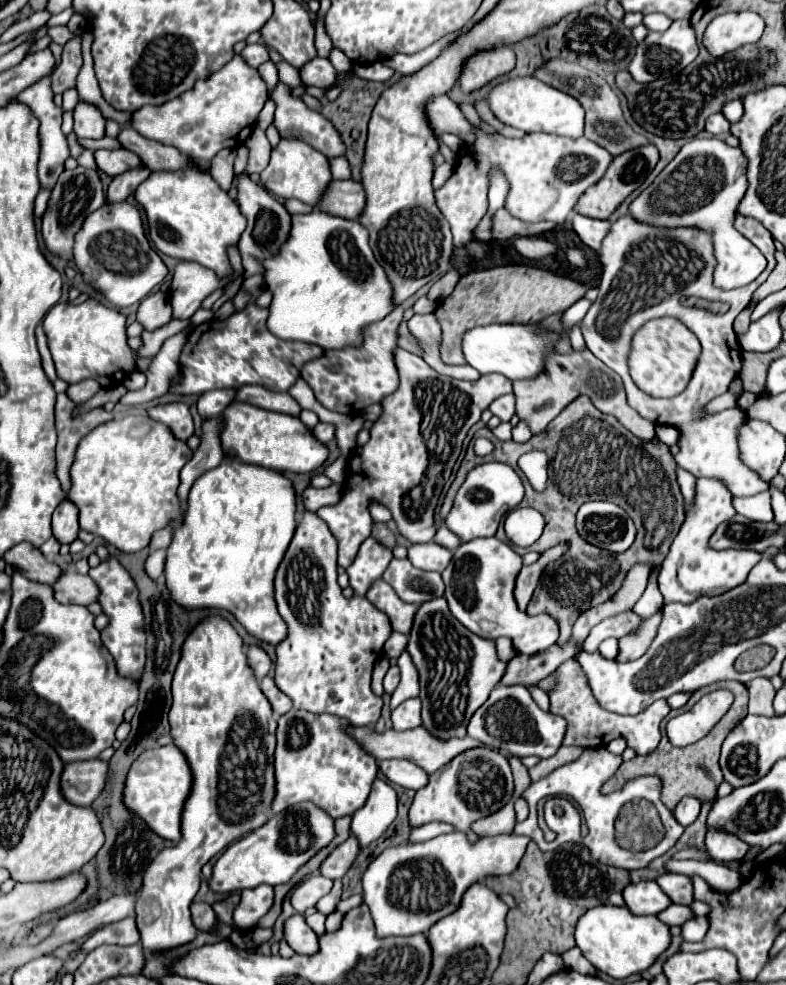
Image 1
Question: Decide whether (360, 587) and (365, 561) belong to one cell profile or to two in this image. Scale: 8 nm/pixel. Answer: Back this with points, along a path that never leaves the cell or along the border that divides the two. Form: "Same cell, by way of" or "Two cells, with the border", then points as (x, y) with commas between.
Same cell, by way of (366, 582), (358, 572)

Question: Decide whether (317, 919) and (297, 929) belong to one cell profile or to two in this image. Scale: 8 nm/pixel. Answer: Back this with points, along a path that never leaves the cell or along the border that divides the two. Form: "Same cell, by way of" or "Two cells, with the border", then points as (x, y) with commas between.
Two cells, with the border (305, 915), (306, 923), (312, 928), (313, 934), (319, 936)

